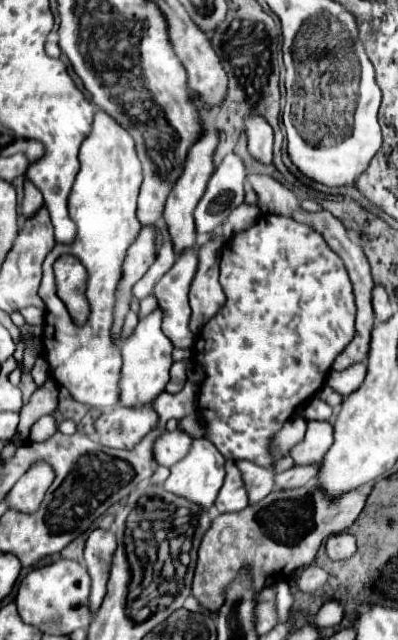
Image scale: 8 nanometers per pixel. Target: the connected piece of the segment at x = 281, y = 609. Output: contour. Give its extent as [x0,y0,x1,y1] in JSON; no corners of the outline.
[276,582,294,620]

